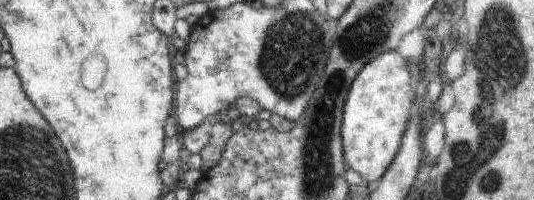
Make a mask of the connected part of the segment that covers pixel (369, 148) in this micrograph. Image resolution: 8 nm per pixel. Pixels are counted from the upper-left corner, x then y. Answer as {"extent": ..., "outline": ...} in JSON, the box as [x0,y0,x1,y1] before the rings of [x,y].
{"extent":[341,50,419,182],"outline":[[[390,50],[370,60],[353,79],[343,107],[341,140],[348,168],[359,173],[367,182],[376,182],[386,173],[400,149],[400,144],[410,121],[410,107],[419,90],[409,72],[409,61],[397,50]]]}

